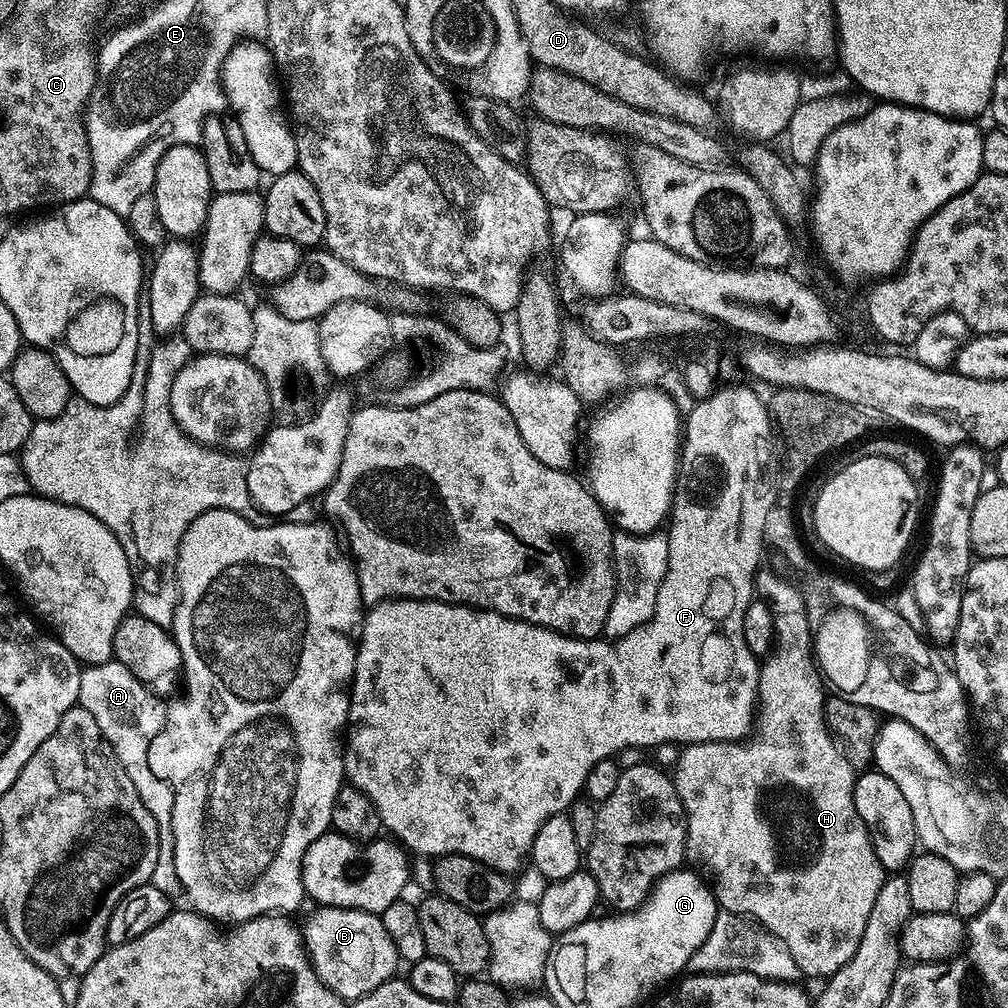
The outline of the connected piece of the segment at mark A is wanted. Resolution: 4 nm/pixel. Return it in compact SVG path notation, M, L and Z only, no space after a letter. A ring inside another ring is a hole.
M115 658L104 664L89 664L80 674L79 707L94 714L94 722L98 722L98 730L102 730L105 742L112 747L122 770L130 774L130 782L134 782L142 806L146 806L146 810L154 814L154 822L158 822L158 866L154 866L150 882L162 890L162 894L176 898L181 895L182 887L174 864L174 790L165 780L157 778L148 765L148 741L154 739L164 725L166 704L158 697L149 685L134 678L134 674Z

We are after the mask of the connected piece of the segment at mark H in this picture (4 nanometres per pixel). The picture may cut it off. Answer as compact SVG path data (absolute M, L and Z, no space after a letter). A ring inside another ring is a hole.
M757 571L754 577L754 592L759 599L768 604L776 622L776 634L771 652L763 657L760 664L760 681L756 698L758 711L754 716L754 731L741 740L708 740L705 744L689 744L679 749L680 757L676 760L674 779L678 798L684 807L684 854L687 863L698 870L700 876L710 879L710 887L716 897L717 905L723 911L736 912L739 916L751 918L761 928L766 929L771 936L777 936L790 950L790 958L798 962L801 973L807 976L833 976L838 969L844 968L850 958L858 950L862 942L862 930L866 930L866 918L870 918L870 910L874 910L874 898L878 898L878 890L882 890L886 873L878 862L878 854L874 854L874 846L870 842L870 834L854 806L854 786L858 775L853 761L846 755L843 747L834 739L824 720L824 702L826 699L825 681L816 663L813 653L813 632L807 618L807 608L804 605L804 594L799 587L772 572Z

